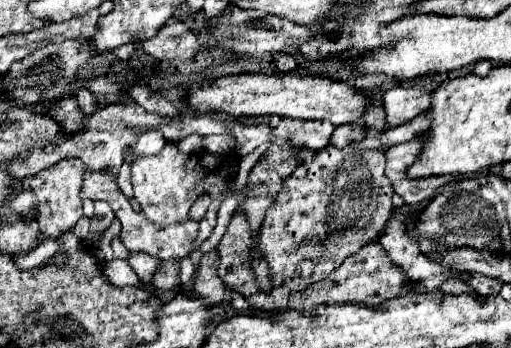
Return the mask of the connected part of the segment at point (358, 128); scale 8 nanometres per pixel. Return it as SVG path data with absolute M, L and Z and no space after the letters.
M363 118L357 120L355 124L339 126L337 132L333 132L333 144L331 144L331 146L337 146L337 148L349 146L349 144L355 142L355 140L363 140L363 138L365 138L365 132L367 132L367 126L365 126Z

